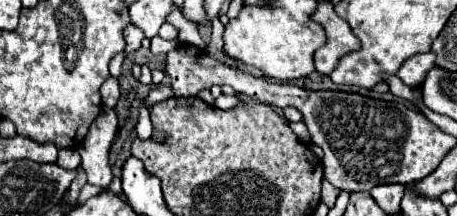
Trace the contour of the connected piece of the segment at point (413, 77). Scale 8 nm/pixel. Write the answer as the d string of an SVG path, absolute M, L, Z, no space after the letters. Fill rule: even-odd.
M427 52L427 54L417 54L417 56L411 56L409 60L403 62L403 66L399 68L399 78L415 88L417 84L421 84L427 76L427 72L433 68L433 62L435 62L435 54L433 52Z

